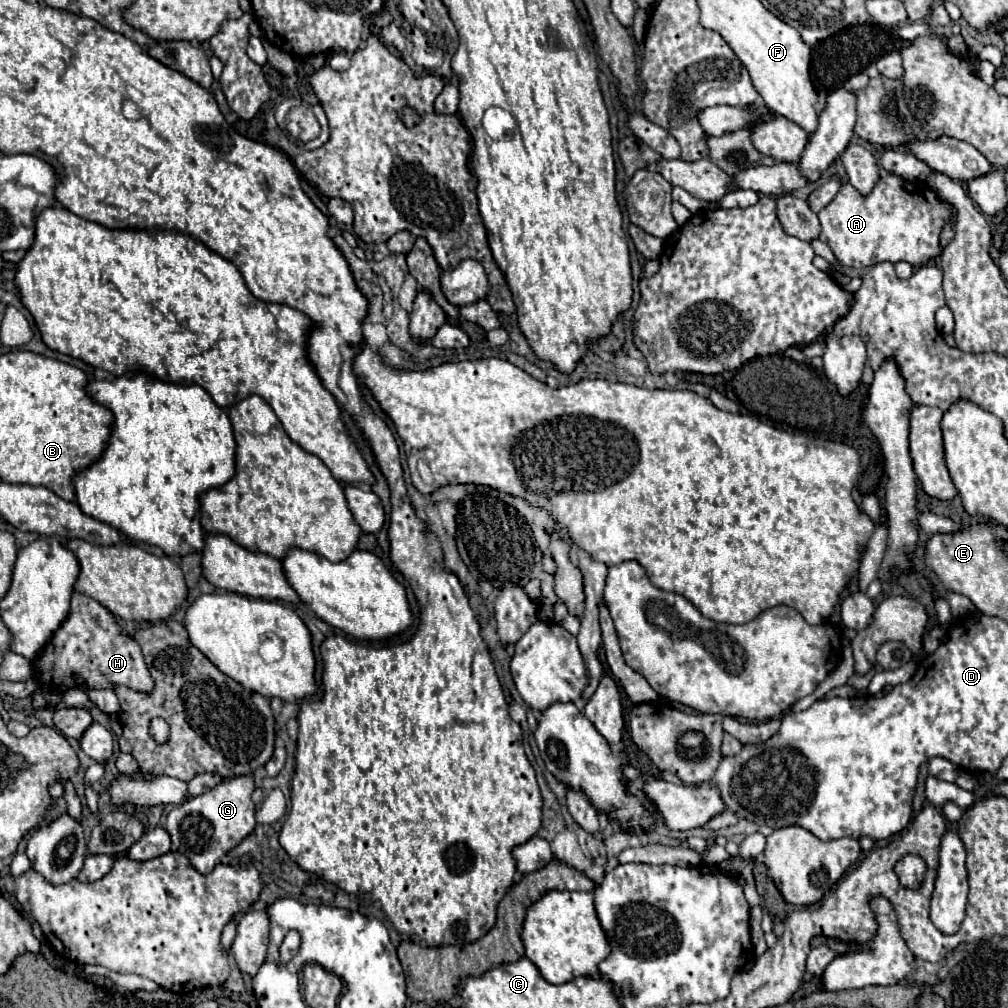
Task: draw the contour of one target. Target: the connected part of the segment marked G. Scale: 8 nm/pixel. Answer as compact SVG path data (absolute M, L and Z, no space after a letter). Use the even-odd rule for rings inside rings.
M230 777L226 783L216 785L208 793L190 797L182 805L174 807L166 817L166 831L172 839L172 851L186 855L192 867L202 875L210 873L230 849L254 831L256 805L250 799L252 791L254 781L250 777Z

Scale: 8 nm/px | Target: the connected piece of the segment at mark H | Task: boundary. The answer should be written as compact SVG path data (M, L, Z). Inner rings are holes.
M82 593L72 595L70 615L34 659L34 679L44 691L58 695L74 687L112 689L126 685L140 693L154 689L140 645L130 635L122 633L122 627L104 605Z

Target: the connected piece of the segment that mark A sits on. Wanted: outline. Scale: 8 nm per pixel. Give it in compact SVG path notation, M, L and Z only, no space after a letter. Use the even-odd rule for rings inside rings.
M890 173L876 183L870 195L860 195L850 183L844 183L838 195L834 197L834 201L828 203L828 207L818 213L818 219L822 225L818 239L824 241L832 249L836 259L846 267L864 269L882 261L890 261L890 263L908 261L910 265L920 267L942 253L938 235L942 227L950 221L950 207L946 203L940 203L934 191L926 183L910 183Z

